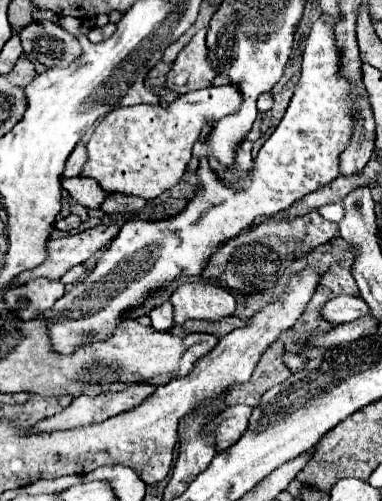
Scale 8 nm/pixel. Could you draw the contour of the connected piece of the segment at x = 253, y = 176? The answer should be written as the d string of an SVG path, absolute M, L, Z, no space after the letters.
M318 20L312 24L304 42L302 76L290 106L274 134L260 148L254 170L236 186L226 186L202 162L196 196L182 214L160 222L126 222L90 276L68 290L52 310L42 314L48 320L54 350L70 354L84 342L82 336L88 332L94 332L98 338L108 338L114 322L128 308L138 306L152 290L168 286L180 272L186 276L200 274L216 248L238 236L256 218L286 210L302 196L330 184L340 174L338 156L352 134L352 102L348 94L358 94L346 82L338 80L336 70L338 54L332 42L332 28L328 28L328 22Z

